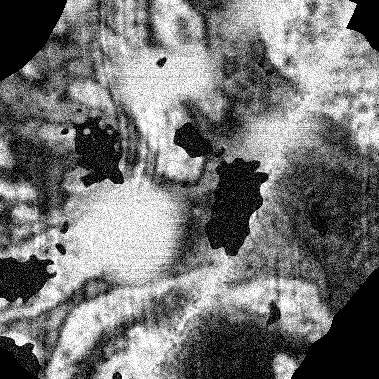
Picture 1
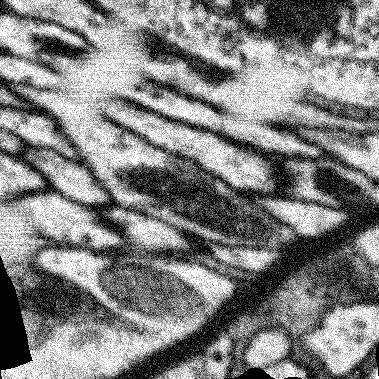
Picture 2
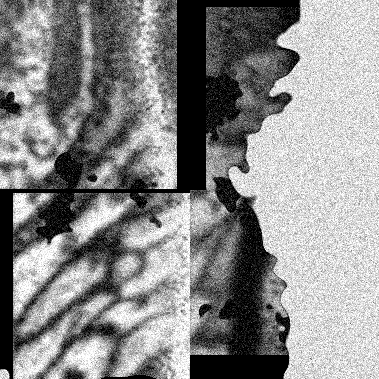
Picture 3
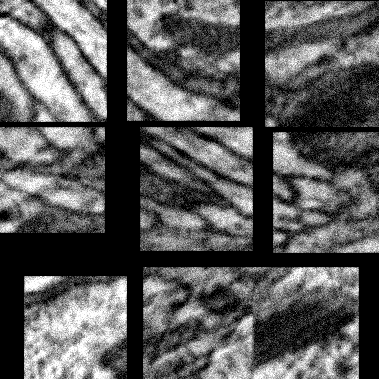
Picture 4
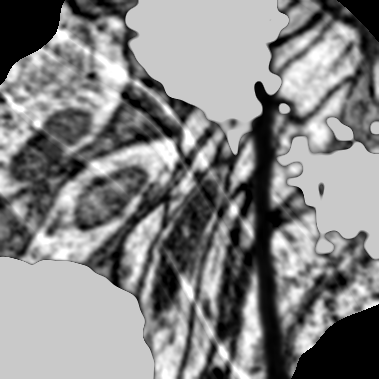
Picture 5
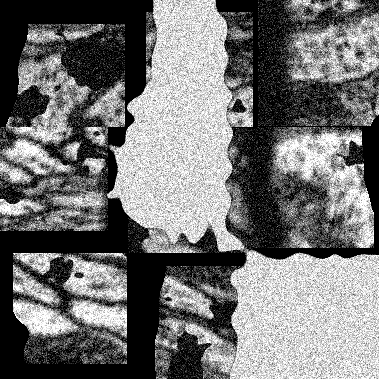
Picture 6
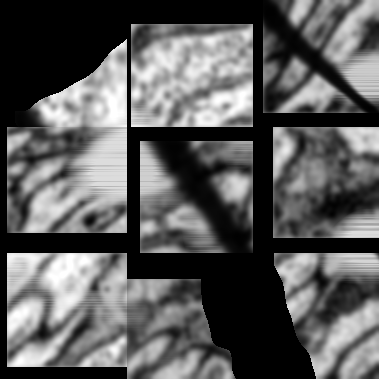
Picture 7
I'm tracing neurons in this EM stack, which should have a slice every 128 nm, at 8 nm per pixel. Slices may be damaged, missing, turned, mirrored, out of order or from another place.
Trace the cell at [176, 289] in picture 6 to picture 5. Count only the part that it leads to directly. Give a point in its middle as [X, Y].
[137, 245]

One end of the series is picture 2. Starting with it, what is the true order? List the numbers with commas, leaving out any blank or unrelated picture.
2, 5, 7, 6, 4, 3, 1

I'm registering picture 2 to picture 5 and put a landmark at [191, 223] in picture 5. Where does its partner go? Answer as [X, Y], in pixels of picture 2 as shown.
[158, 183]

